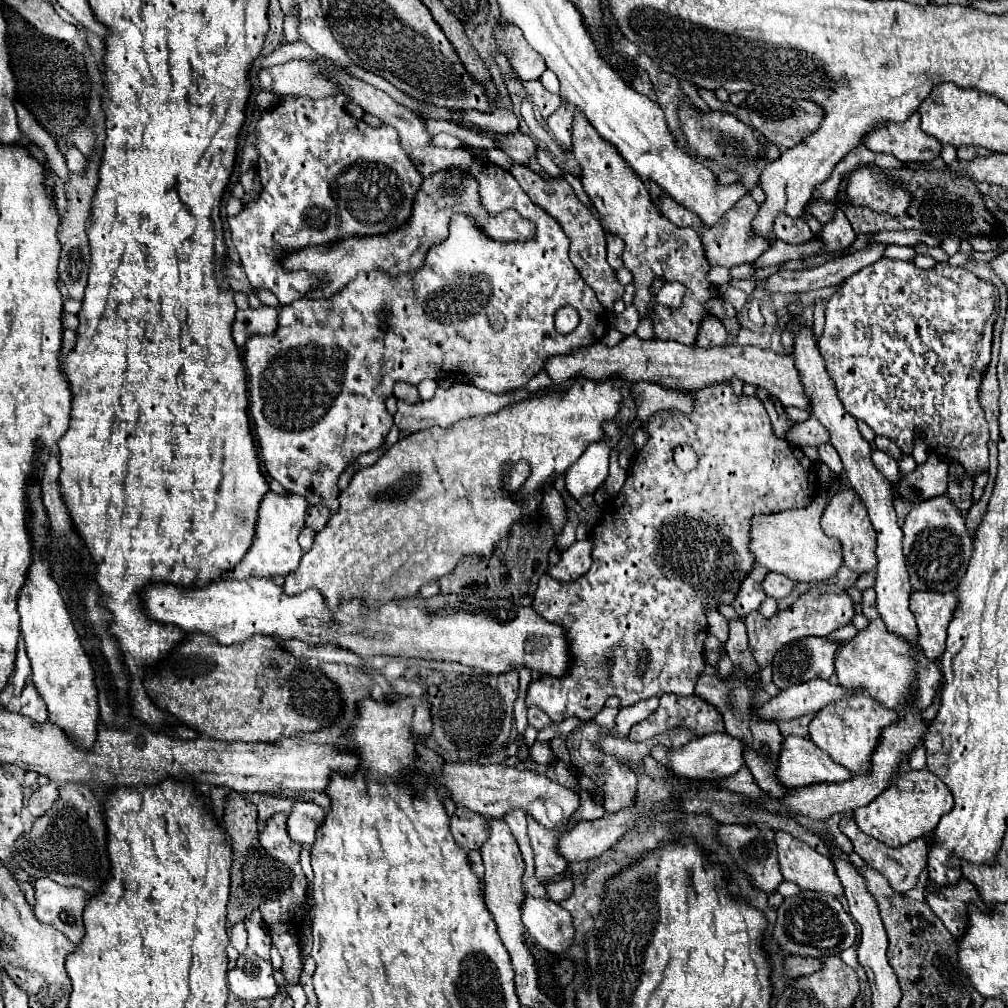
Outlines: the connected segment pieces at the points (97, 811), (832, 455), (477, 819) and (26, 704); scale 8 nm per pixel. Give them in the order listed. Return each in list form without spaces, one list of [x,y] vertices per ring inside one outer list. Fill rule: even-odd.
[[[62,783],[58,793],[54,807],[34,821],[30,833],[22,833],[12,857],[32,879],[48,877],[60,885],[82,887],[94,895],[104,885],[106,875],[110,875],[102,807],[86,783]]]
[[[830,443],[820,445],[820,447],[818,447],[818,453],[820,453],[820,461],[824,461],[836,475],[842,473],[842,461],[840,461],[836,449],[834,449]]]
[[[456,811],[450,819],[450,831],[462,849],[480,849],[488,837],[486,821],[476,813]]]
[[[26,681],[26,687],[20,695],[20,713],[26,717],[32,717],[38,723],[44,723],[48,719],[46,715],[46,703],[38,699],[38,691],[34,691],[34,683]]]

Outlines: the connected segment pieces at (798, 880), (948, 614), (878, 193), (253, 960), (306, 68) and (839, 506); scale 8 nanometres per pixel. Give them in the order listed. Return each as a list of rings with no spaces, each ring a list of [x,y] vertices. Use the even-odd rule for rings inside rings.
[[[776,833],[778,863],[786,881],[796,883],[800,889],[824,891],[832,895],[844,895],[842,883],[834,871],[834,863],[792,837],[790,833]]]
[[[914,591],[910,595],[910,611],[914,613],[922,647],[928,659],[938,659],[944,653],[946,629],[952,619],[952,611],[958,605],[954,593],[936,593],[936,591]]]
[[[858,167],[850,173],[848,199],[854,205],[870,205],[874,211],[904,215],[910,195],[904,189],[894,189],[882,175],[870,167]]]
[[[250,949],[240,953],[236,967],[228,971],[228,987],[230,993],[242,1001],[266,999],[278,993],[278,983],[272,977],[272,965]]]
[[[298,59],[288,61],[284,65],[262,69],[260,83],[262,89],[274,91],[282,97],[306,95],[318,99],[318,97],[338,95],[338,91],[334,91],[334,83],[330,83],[330,79],[322,79],[322,75],[314,71],[314,63],[298,61]]]
[[[842,487],[832,495],[832,499],[822,515],[822,529],[826,535],[840,539],[846,567],[860,571],[860,573],[866,573],[876,567],[876,531],[868,519],[864,503],[858,499],[858,495],[852,487]]]

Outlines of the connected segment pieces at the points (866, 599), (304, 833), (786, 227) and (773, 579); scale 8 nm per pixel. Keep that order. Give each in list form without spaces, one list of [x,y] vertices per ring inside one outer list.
[[[866,589],[862,593],[862,613],[868,619],[878,619],[878,609],[876,609],[876,591],[874,589]]]
[[[310,801],[294,803],[288,815],[290,837],[302,845],[312,845],[314,835],[318,831],[318,825],[322,825],[324,815],[326,815],[326,809],[322,809],[316,803],[310,803]]]
[[[778,215],[774,221],[774,237],[782,239],[790,244],[802,244],[810,239],[814,239],[812,231],[804,217],[786,217],[786,215]]]
[[[770,573],[766,579],[764,579],[764,591],[768,597],[774,597],[774,599],[784,599],[788,593],[792,593],[792,589],[796,587],[796,581],[790,581],[788,577],[780,575],[780,573]]]

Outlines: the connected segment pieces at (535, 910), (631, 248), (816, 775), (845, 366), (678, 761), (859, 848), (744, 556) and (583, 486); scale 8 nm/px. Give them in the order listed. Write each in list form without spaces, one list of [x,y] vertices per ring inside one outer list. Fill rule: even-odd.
[[[526,893],[520,911],[526,931],[542,949],[550,953],[562,953],[572,945],[572,917],[558,903]]]
[[[580,111],[574,113],[572,147],[572,153],[584,171],[584,191],[590,195],[594,207],[598,209],[604,231],[618,235],[626,241],[622,259],[628,271],[634,275],[636,293],[632,305],[638,309],[642,319],[652,319],[652,339],[672,339],[684,345],[694,345],[702,319],[708,319],[712,315],[706,303],[714,297],[710,293],[712,283],[706,279],[710,263],[706,263],[706,251],[702,247],[700,233],[692,227],[676,227],[664,215],[660,215],[658,207],[650,199],[644,181],[624,163],[618,151],[598,135],[598,131],[588,123],[588,119]],[[654,279],[662,279],[664,283],[678,281],[686,285],[682,303],[678,307],[664,307],[656,303],[656,293],[650,291]]]
[[[784,737],[778,765],[778,781],[782,785],[796,789],[816,783],[840,783],[846,779],[852,779],[852,771],[834,763],[810,737]]]
[[[882,257],[874,265],[868,265],[868,267],[860,269],[858,273],[854,273],[852,277],[848,277],[840,285],[840,289],[826,303],[826,325],[824,325],[824,333],[820,337],[820,343],[818,343],[820,355],[822,355],[822,359],[826,363],[826,369],[828,369],[834,385],[836,385],[836,391],[838,391],[838,397],[840,397],[844,409],[852,417],[868,423],[874,429],[876,435],[890,437],[904,451],[904,455],[912,453],[914,441],[918,437],[916,431],[922,431],[924,443],[932,453],[944,457],[944,459],[958,461],[972,479],[976,475],[988,471],[990,431],[988,431],[988,423],[984,419],[982,405],[978,401],[978,391],[980,391],[980,381],[986,373],[986,367],[990,363],[992,327],[994,327],[994,321],[996,321],[996,303],[998,303],[998,291],[994,289],[994,285],[990,281],[984,281],[984,279],[976,277],[974,273],[966,271],[964,267],[952,267],[948,263],[938,263],[934,269],[922,271],[922,269],[914,267],[914,261],[898,261],[898,259]]]
[[[710,733],[702,735],[676,751],[668,751],[664,747],[654,749],[654,759],[662,765],[668,765],[678,777],[684,779],[724,779],[734,775],[744,765],[744,741],[732,737],[728,733]]]
[[[844,817],[844,819],[840,821],[840,831],[850,837],[856,853],[868,863],[868,867],[880,871],[880,873],[888,879],[888,883],[890,883],[890,887],[892,887],[894,891],[906,893],[906,891],[910,891],[910,889],[916,885],[918,875],[920,875],[922,869],[926,867],[926,855],[928,855],[928,839],[926,839],[926,837],[918,837],[916,841],[912,841],[912,843],[908,843],[908,845],[902,845],[902,847],[898,847],[898,849],[890,849],[888,845],[876,841],[874,837],[864,835],[864,831],[860,831],[860,827],[856,825],[856,821],[850,819],[850,817]]]
[[[718,383],[718,387],[704,387],[702,391],[686,391],[686,389],[678,389],[686,395],[690,395],[690,399],[694,401],[692,413],[682,413],[678,409],[666,409],[666,411],[658,411],[654,415],[650,415],[650,419],[644,423],[644,431],[648,433],[648,441],[646,445],[636,451],[636,455],[632,457],[630,469],[628,469],[628,477],[624,481],[624,487],[620,489],[620,493],[616,495],[616,499],[612,501],[614,509],[606,509],[602,511],[598,523],[592,527],[590,531],[590,541],[592,541],[592,567],[588,573],[584,573],[580,579],[572,581],[572,583],[562,583],[552,579],[550,575],[542,575],[540,585],[534,593],[532,599],[532,609],[542,615],[546,621],[550,623],[558,623],[566,629],[566,635],[570,637],[570,651],[574,655],[574,667],[570,669],[570,673],[564,679],[556,679],[556,677],[538,677],[530,683],[528,687],[528,697],[526,703],[530,705],[538,705],[542,711],[546,711],[546,715],[554,721],[560,723],[568,717],[576,717],[582,721],[590,721],[598,715],[598,711],[604,707],[606,699],[616,695],[620,699],[622,707],[634,705],[638,701],[650,699],[650,697],[662,697],[666,693],[676,693],[676,695],[694,695],[694,685],[698,681],[698,677],[702,675],[702,671],[706,669],[704,663],[704,641],[708,637],[708,621],[706,621],[706,613],[712,609],[718,609],[720,605],[730,605],[734,601],[734,595],[738,593],[738,583],[742,583],[742,579],[746,579],[746,575],[754,569],[756,559],[754,555],[750,555],[748,543],[750,543],[750,527],[752,527],[752,517],[756,515],[768,515],[768,513],[780,513],[786,509],[798,509],[798,507],[806,507],[806,503],[812,501],[812,497],[818,491],[818,477],[816,477],[816,465],[794,445],[790,445],[784,439],[778,439],[772,433],[772,425],[770,419],[766,415],[764,405],[760,403],[758,397],[746,397],[746,395],[734,395],[730,383]],[[680,443],[688,443],[696,455],[698,455],[698,465],[684,473],[676,467],[672,451],[676,445]],[[642,655],[648,655],[648,663],[646,669],[642,673],[638,673],[638,663],[642,659]]]
[[[592,443],[582,457],[566,471],[566,489],[574,499],[596,491],[608,477],[608,455],[610,443]]]

